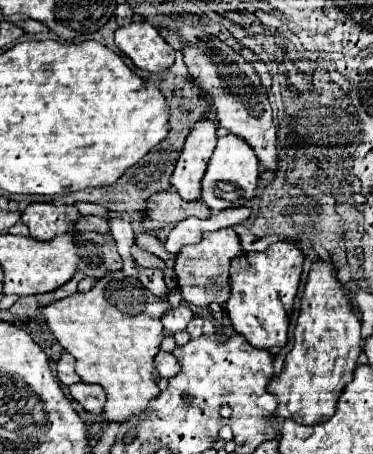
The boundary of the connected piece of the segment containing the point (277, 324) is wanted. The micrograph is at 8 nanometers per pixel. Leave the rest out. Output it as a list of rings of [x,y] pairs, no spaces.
[[[287,241],[273,243],[265,253],[245,253],[231,261],[231,297],[227,301],[227,315],[233,329],[243,335],[253,347],[271,349],[287,343],[289,313],[299,289],[303,269],[303,253]]]

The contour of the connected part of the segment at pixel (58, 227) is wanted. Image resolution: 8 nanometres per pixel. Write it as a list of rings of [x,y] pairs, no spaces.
[[[31,203],[21,215],[21,221],[29,227],[29,233],[37,241],[49,241],[55,235],[75,231],[77,221],[83,215],[75,205]]]

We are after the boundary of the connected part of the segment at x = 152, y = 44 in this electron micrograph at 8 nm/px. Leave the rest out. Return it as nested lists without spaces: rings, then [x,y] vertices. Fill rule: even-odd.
[[[147,21],[119,27],[115,31],[115,45],[143,71],[165,71],[175,61],[175,49]]]

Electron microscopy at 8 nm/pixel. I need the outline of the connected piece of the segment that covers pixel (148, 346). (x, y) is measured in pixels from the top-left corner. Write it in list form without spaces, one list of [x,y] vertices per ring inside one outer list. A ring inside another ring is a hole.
[[[107,273],[87,293],[73,293],[39,313],[65,351],[77,359],[77,375],[83,383],[97,383],[107,393],[103,407],[105,421],[125,421],[147,409],[147,403],[159,395],[153,357],[159,353],[163,339],[161,315],[167,303],[155,299],[137,277]]]

